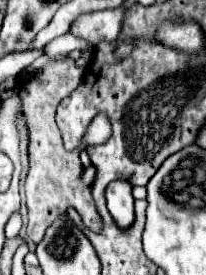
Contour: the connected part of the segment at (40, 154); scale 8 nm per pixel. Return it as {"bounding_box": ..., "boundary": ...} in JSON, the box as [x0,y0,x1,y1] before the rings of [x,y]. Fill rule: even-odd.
{"bounding_box":[19,59,111,243],"boundary":[[[73,59],[63,61],[49,61],[41,67],[35,77],[21,85],[19,99],[23,119],[29,131],[29,173],[25,179],[25,195],[27,195],[27,209],[29,209],[29,223],[27,223],[27,239],[33,243],[41,243],[49,225],[59,219],[67,207],[75,207],[86,227],[91,231],[101,231],[101,217],[97,215],[91,187],[81,183],[83,165],[79,161],[79,153],[93,143],[105,143],[111,135],[111,123],[104,112],[99,113],[87,127],[81,145],[75,151],[65,151],[59,127],[55,123],[55,111],[61,99],[69,97],[83,81],[83,69],[75,65]]]}

